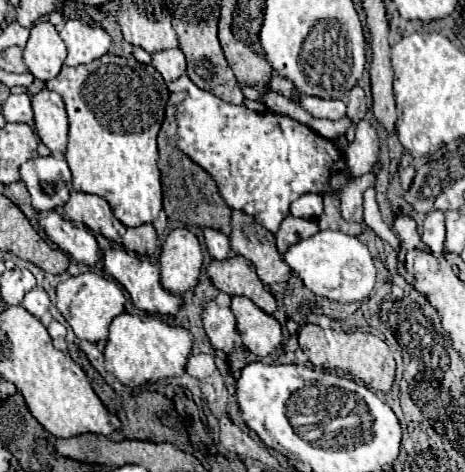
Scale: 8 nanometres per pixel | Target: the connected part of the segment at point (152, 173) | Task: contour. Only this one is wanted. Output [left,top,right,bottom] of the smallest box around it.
[46,54,166,226]

